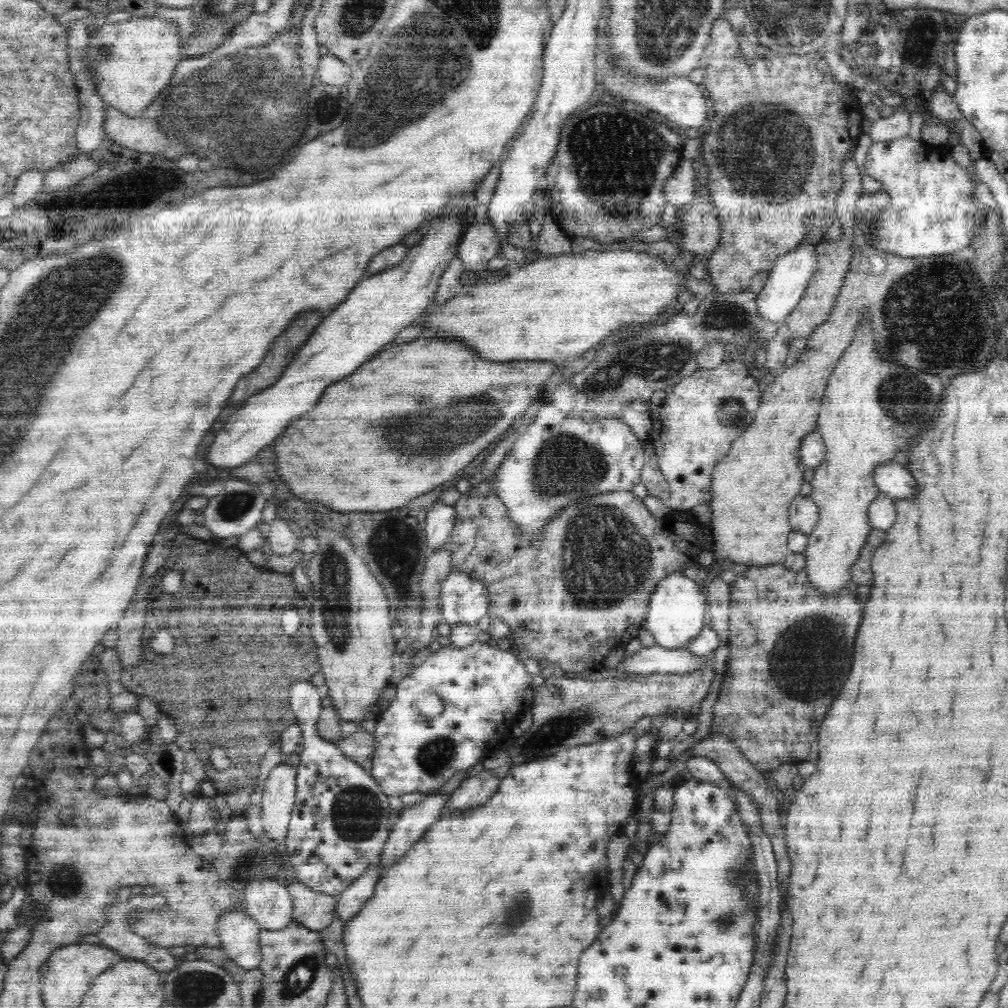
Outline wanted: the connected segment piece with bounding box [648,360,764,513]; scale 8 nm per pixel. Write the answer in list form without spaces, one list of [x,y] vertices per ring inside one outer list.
[[[726,360],[712,370],[696,370],[692,376],[682,379],[680,384],[670,386],[664,404],[653,415],[652,433],[648,441],[654,444],[654,453],[670,485],[670,498],[664,502],[669,510],[689,512],[694,506],[709,504],[712,500],[711,478],[714,466],[731,452],[732,442],[742,436],[752,424],[764,387],[754,380],[743,361]]]

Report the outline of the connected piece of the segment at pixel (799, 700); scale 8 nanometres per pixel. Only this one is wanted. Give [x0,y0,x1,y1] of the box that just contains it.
[707,563,864,773]

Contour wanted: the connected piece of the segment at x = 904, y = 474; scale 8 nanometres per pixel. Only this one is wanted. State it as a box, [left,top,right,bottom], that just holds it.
[874,463,916,500]

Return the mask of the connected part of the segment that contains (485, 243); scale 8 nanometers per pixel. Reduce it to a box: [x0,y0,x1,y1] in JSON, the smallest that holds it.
[457,220,502,272]

